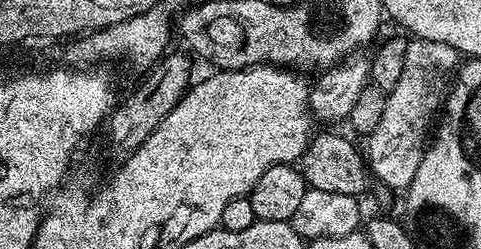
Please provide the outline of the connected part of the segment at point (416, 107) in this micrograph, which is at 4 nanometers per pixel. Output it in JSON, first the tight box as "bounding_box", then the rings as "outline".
{"bounding_box":[366,38,458,190],"outline":[[[419,38],[408,40],[406,66],[402,66],[402,78],[398,78],[398,86],[394,86],[394,90],[387,93],[382,110],[382,122],[378,122],[378,130],[374,130],[366,140],[366,164],[371,175],[375,179],[377,176],[376,180],[381,185],[391,190],[411,189],[414,174],[418,174],[418,166],[424,157],[434,117],[441,111],[450,77],[457,68],[458,53],[455,48],[442,42],[430,42]]]}

